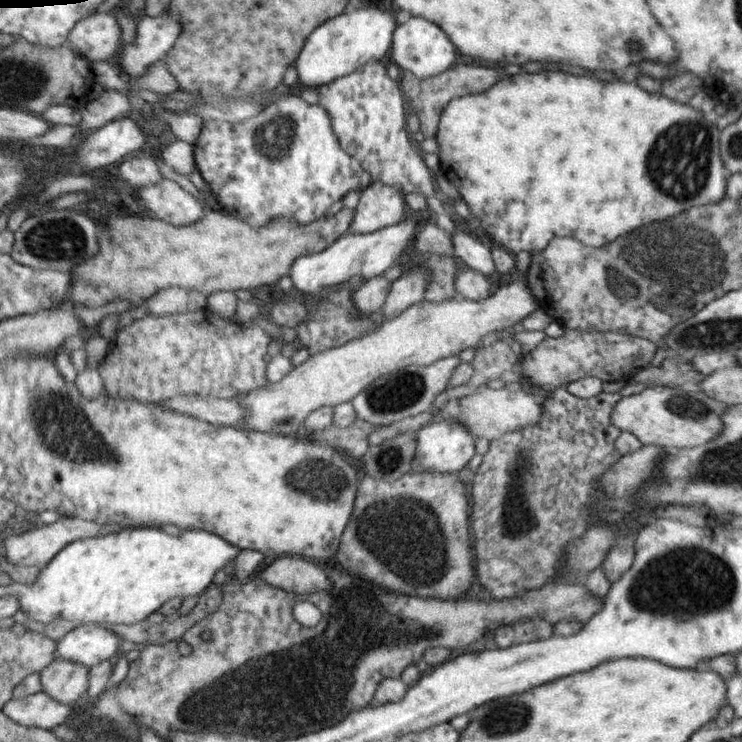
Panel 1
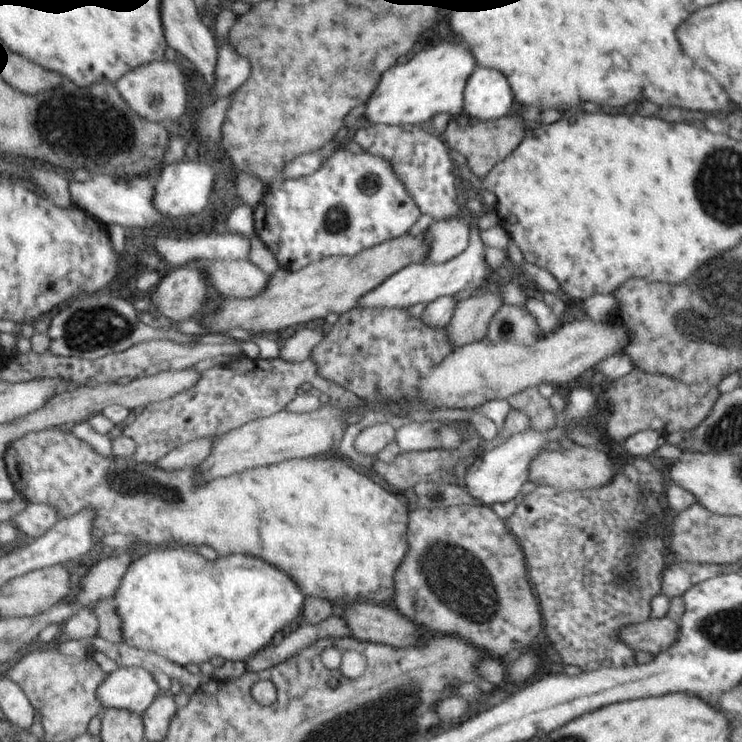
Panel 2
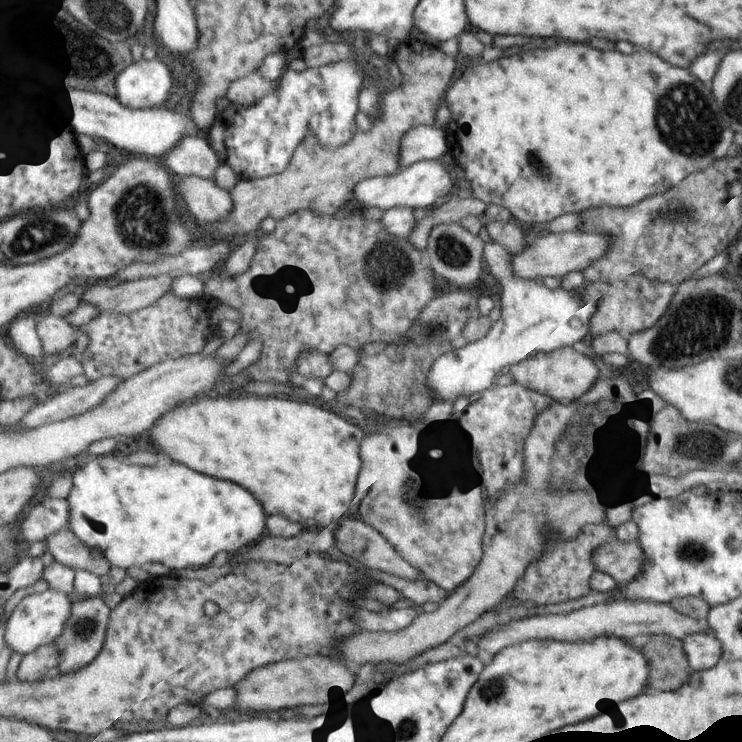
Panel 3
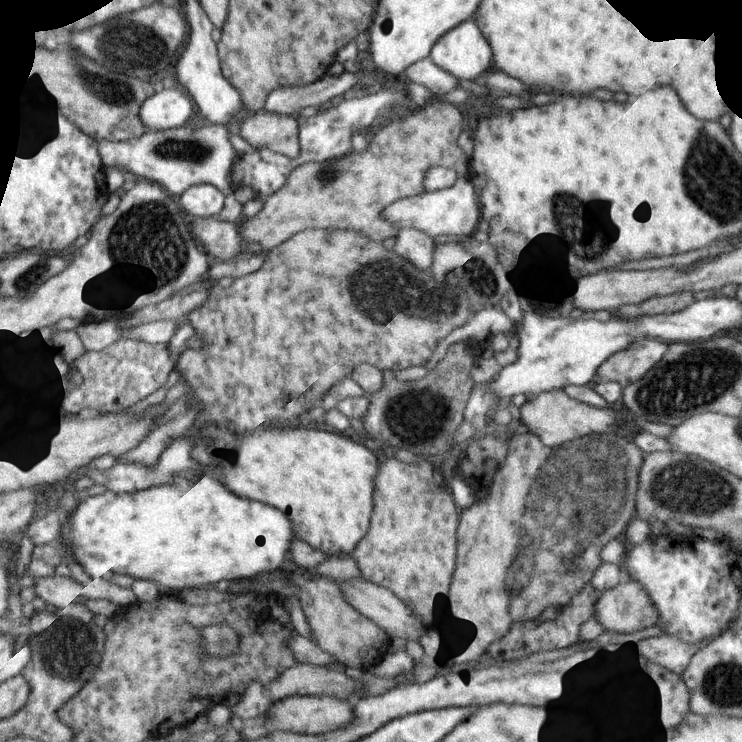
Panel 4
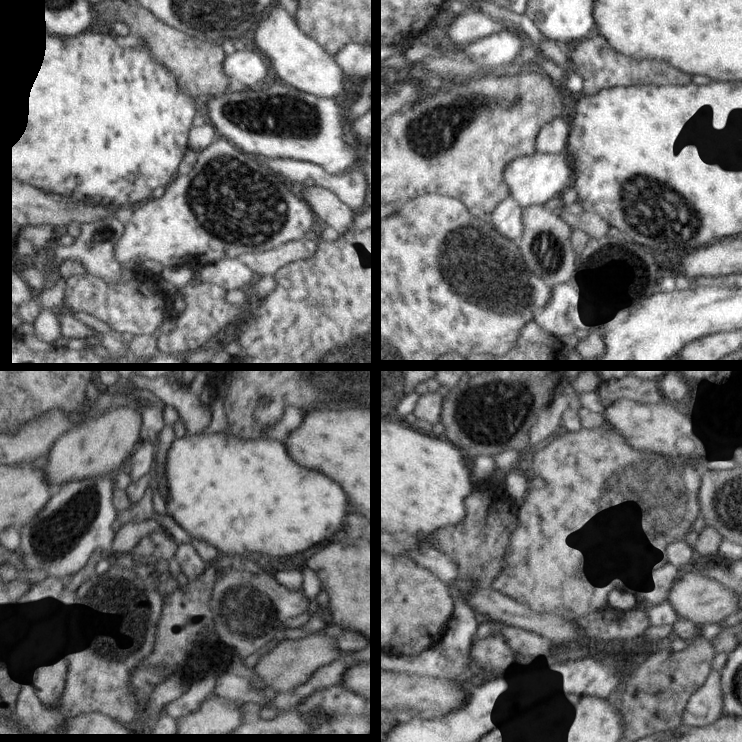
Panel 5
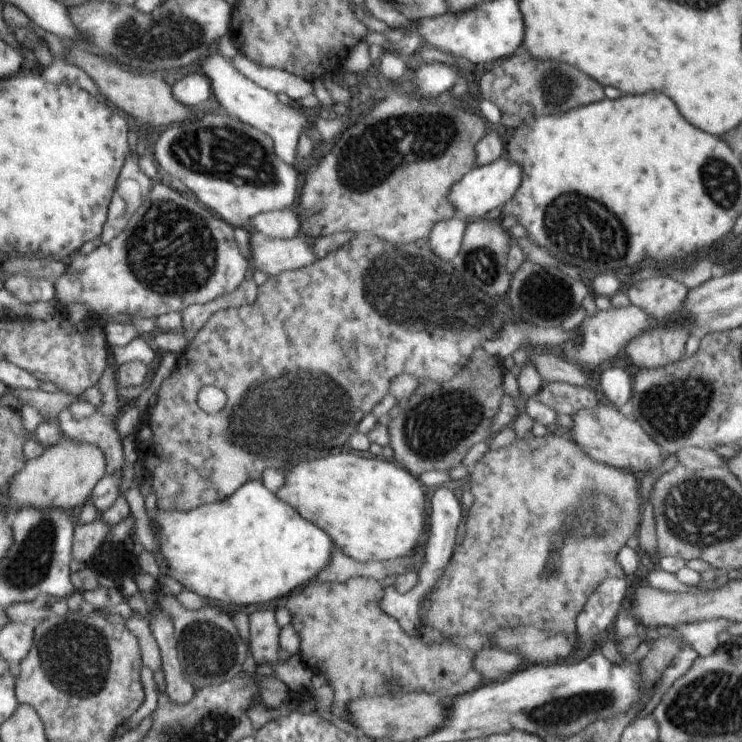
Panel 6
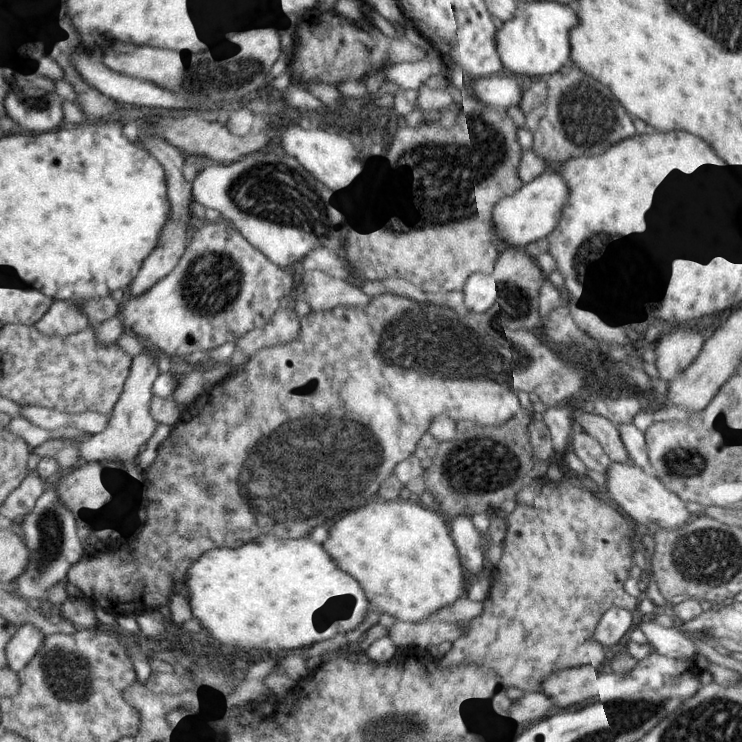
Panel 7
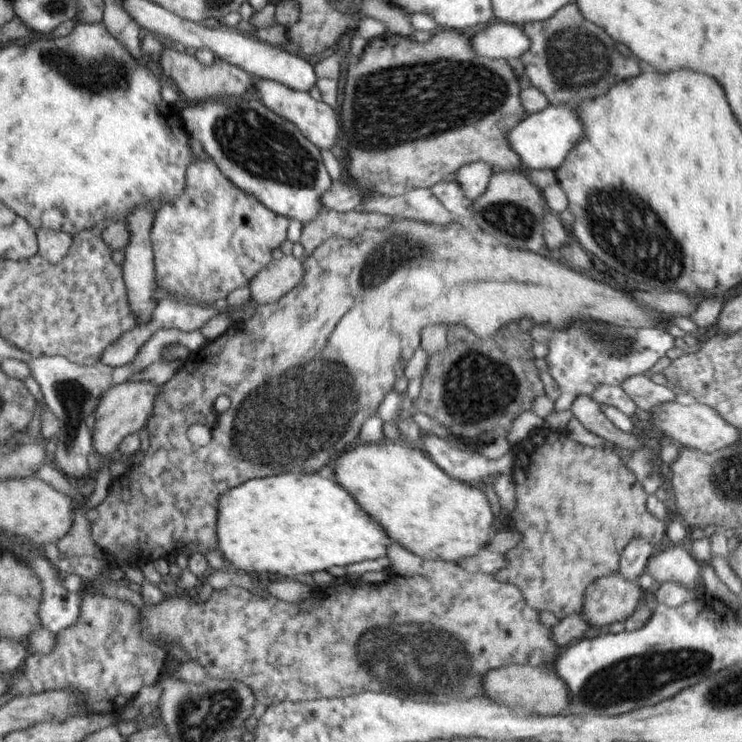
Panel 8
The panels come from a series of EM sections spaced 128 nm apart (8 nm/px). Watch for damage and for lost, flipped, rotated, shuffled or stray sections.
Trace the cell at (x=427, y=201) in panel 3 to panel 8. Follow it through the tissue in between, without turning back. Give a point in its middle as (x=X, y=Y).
(x=543, y=141)

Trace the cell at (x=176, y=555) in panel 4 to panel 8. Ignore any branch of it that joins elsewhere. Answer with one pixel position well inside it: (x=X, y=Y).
(x=282, y=526)

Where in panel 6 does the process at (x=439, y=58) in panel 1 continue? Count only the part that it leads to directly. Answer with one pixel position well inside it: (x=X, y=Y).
(x=494, y=30)

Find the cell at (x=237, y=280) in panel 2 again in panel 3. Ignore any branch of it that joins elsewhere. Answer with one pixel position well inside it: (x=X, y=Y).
(x=209, y=203)

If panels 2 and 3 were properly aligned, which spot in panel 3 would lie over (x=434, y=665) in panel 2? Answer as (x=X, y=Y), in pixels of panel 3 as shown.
(x=383, y=583)

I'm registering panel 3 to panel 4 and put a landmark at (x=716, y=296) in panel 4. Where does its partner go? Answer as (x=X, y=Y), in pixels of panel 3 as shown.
(x=723, y=223)

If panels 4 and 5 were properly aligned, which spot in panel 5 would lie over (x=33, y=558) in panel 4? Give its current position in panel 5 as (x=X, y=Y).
(x=110, y=505)

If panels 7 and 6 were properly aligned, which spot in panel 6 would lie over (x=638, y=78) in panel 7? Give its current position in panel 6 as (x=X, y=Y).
(x=615, y=46)

